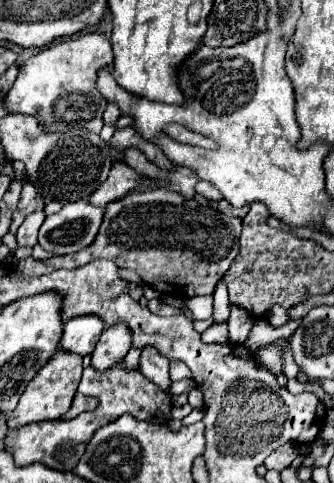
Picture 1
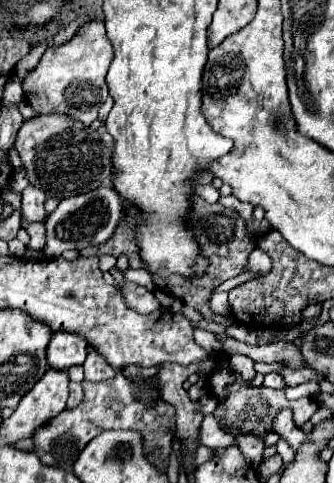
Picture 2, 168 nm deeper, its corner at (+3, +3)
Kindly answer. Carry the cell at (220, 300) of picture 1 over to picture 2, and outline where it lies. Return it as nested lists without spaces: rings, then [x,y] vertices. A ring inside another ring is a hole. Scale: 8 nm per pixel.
[[[255,249],[249,255],[249,263],[247,263],[245,271],[253,273],[253,275],[259,275],[259,277],[267,275],[271,271],[271,259],[269,259],[269,255],[265,251],[261,251],[261,249]]]

